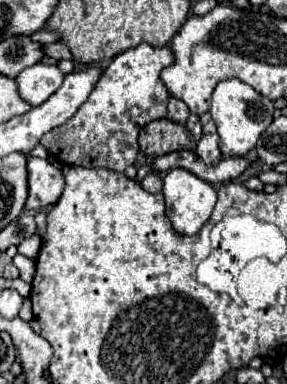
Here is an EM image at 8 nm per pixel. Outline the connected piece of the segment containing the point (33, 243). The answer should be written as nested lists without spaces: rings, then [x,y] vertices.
[[[33,235],[33,237],[25,239],[25,241],[19,245],[19,253],[31,259],[31,257],[35,257],[35,255],[39,253],[39,247],[41,247],[41,239],[39,239],[39,235]]]

